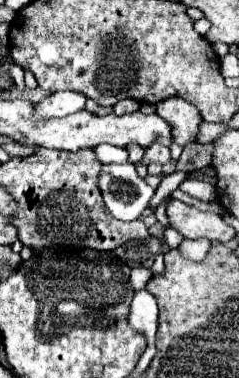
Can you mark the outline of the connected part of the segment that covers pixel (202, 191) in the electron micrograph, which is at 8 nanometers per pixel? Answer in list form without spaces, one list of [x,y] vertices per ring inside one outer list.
[[[188,177],[188,179],[180,185],[180,189],[182,189],[184,193],[200,199],[200,201],[212,201],[212,199],[216,199],[216,189],[214,189],[210,183],[200,181],[200,179],[190,179],[190,177]]]

